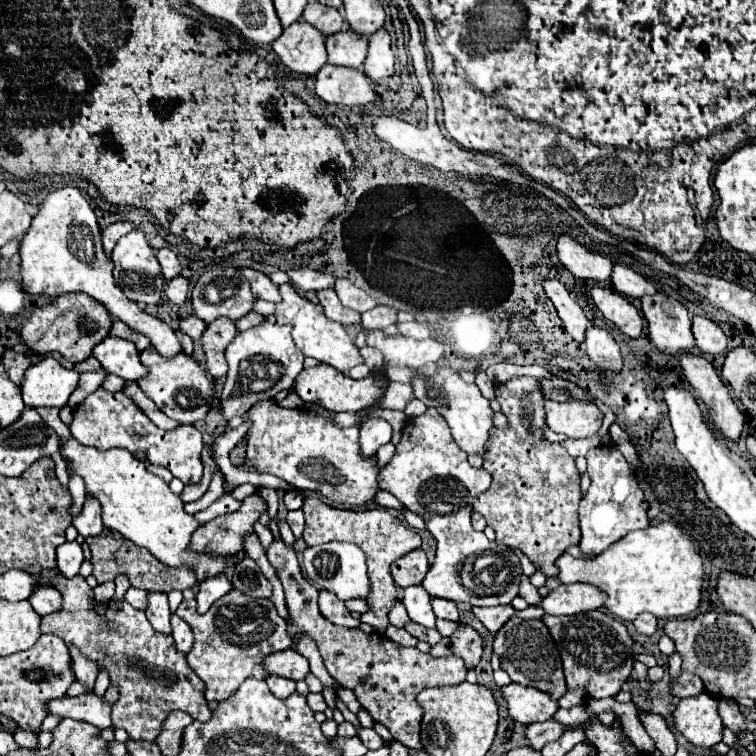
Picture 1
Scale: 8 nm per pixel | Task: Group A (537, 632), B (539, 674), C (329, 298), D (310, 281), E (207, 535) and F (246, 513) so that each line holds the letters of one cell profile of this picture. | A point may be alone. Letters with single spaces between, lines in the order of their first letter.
A B
C
D
E F

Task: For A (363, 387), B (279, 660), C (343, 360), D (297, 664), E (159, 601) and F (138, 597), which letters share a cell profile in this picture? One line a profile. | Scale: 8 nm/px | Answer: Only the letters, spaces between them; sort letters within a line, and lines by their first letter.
A
B D
C
E
F

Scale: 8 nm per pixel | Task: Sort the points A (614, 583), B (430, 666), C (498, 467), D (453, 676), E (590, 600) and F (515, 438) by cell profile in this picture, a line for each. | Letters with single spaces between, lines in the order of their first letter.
A
B D
C F
E

